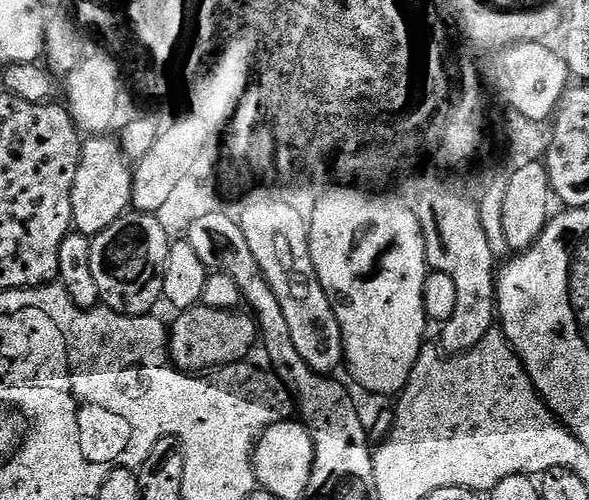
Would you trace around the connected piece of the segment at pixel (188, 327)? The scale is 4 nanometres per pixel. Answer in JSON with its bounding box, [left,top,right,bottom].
[169,306,259,374]

